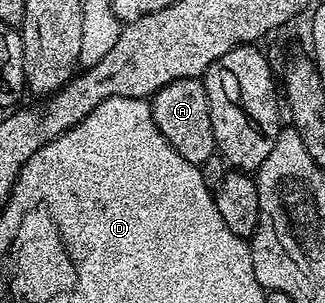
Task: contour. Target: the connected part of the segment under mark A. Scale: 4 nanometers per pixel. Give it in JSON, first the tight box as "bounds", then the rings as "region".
{"bounds":[150,78,217,167],"region":[[[199,78],[174,80],[174,84],[166,84],[150,99],[154,124],[166,136],[166,140],[190,164],[203,167],[217,153],[214,140],[214,128],[210,124],[210,108],[203,81]]]}

